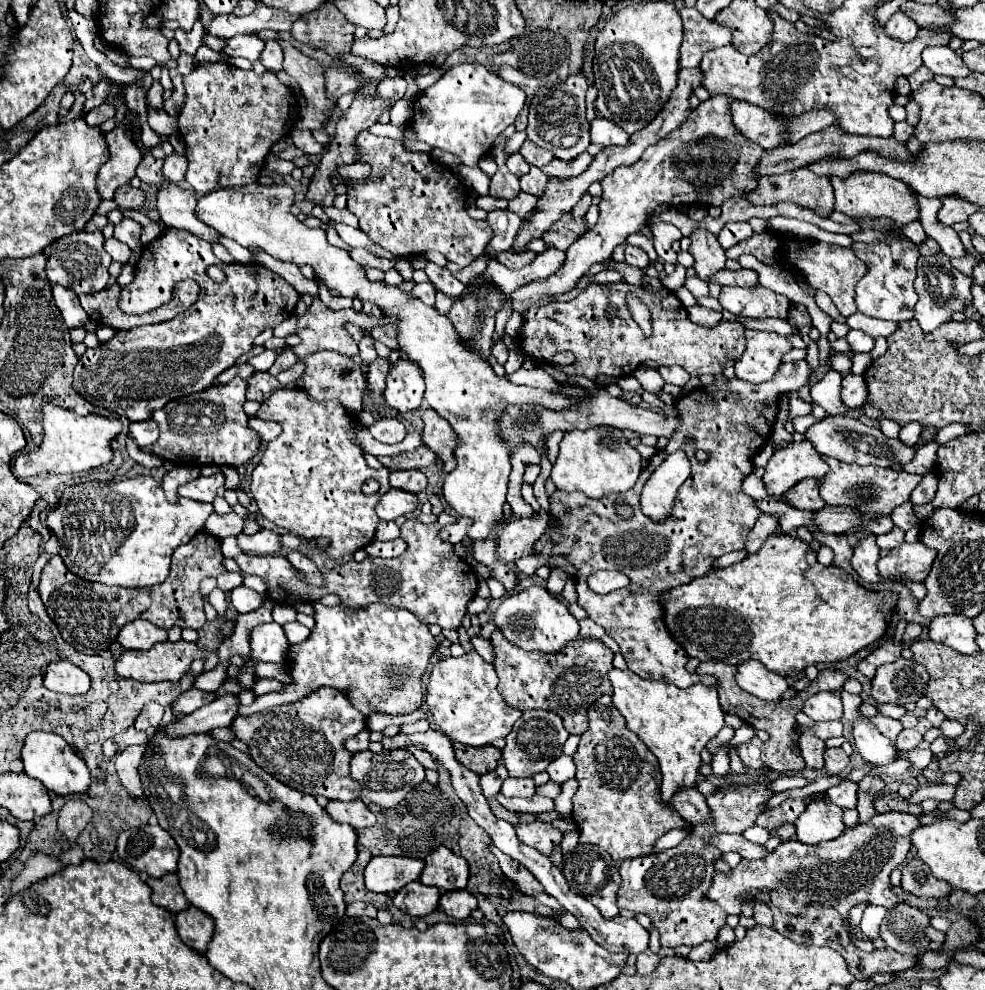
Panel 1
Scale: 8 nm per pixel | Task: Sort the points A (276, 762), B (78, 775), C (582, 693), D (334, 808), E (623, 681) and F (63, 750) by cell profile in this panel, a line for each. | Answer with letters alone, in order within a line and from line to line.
A
B F
C
D
E

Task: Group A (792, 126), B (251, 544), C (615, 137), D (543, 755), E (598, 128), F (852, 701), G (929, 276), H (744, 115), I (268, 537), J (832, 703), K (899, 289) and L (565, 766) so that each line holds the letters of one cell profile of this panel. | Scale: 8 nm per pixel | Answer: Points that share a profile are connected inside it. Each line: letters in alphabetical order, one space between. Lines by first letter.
A H
B I
C E
D
F
G
J
K
L

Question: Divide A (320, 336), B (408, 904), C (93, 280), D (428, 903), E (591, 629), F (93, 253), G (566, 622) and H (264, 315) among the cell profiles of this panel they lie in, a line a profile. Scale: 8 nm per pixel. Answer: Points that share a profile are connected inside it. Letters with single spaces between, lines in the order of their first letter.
A
B D
C F
E
G
H

